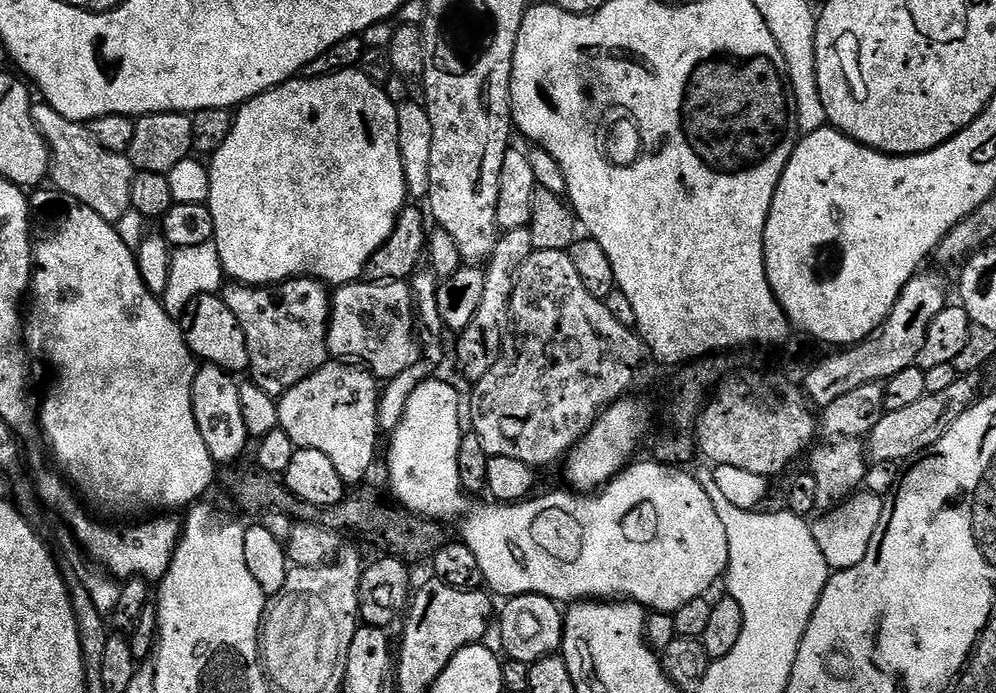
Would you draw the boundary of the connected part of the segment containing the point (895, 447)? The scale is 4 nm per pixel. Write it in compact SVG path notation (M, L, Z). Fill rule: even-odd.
M970 372L967 374L957 375L954 386L942 390L939 394L928 394L923 396L918 402L912 403L911 406L902 406L902 410L893 412L885 411L882 422L874 426L874 430L866 438L866 456L872 464L878 462L908 462L913 458L923 454L966 410L976 403L980 392L980 372Z

